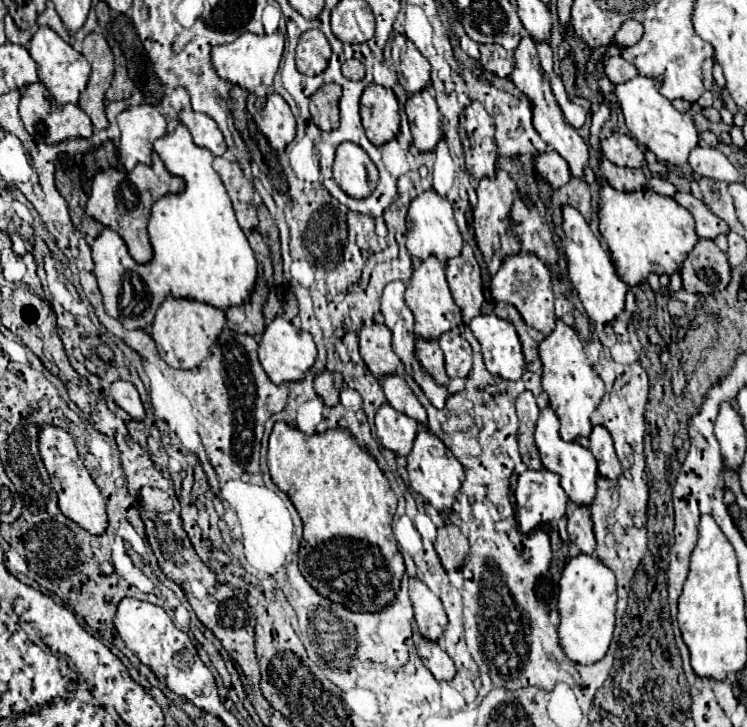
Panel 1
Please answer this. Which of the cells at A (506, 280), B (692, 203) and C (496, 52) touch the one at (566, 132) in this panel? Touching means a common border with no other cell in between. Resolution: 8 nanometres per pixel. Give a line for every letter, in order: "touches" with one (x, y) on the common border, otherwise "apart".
A: apart
B: apart
C: touches (513, 65)

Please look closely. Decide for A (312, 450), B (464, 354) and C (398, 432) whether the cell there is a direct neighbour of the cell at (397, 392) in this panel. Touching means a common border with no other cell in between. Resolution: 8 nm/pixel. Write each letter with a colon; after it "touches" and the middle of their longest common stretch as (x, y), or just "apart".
A: apart
B: apart
C: touches (404, 414)

